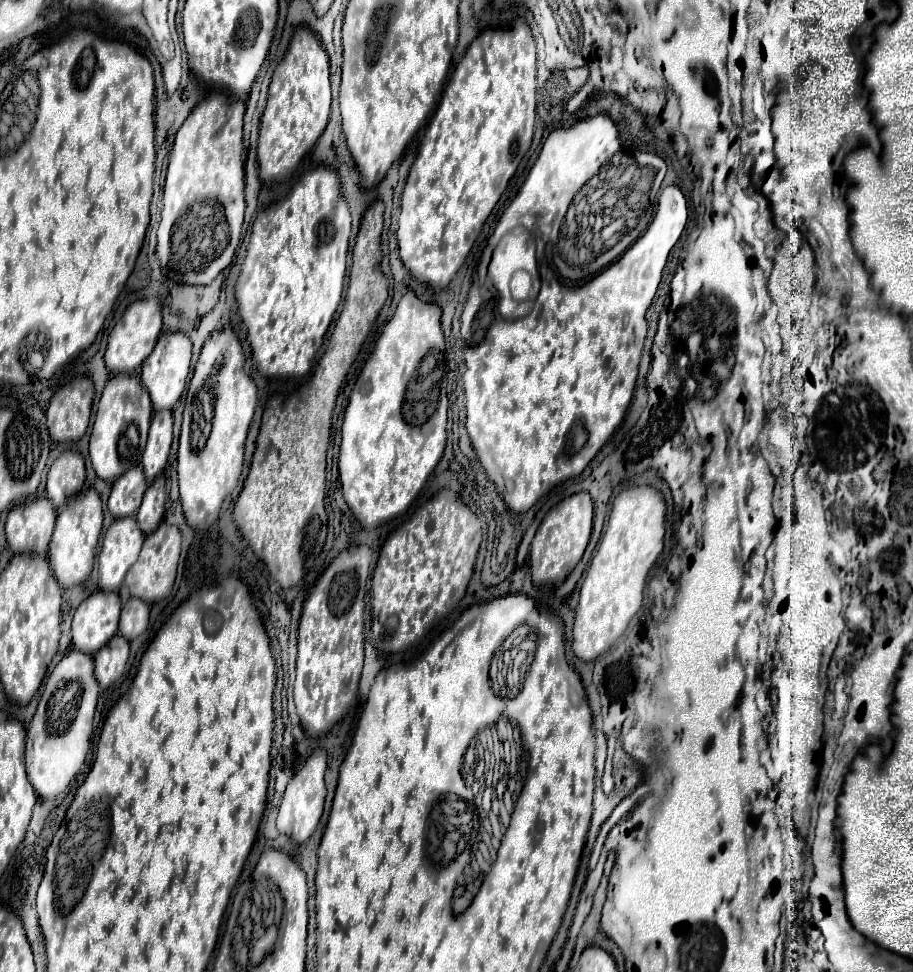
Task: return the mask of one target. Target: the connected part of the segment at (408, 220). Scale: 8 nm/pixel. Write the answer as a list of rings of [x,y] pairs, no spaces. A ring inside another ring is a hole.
[[[523,18],[513,22],[513,28],[487,28],[467,48],[461,62],[455,66],[441,102],[423,136],[419,154],[411,166],[399,214],[399,254],[413,278],[431,288],[445,288],[455,272],[465,262],[473,242],[477,240],[485,218],[499,202],[507,182],[515,174],[521,158],[531,146],[535,126],[537,100],[537,68],[535,40],[529,24]]]

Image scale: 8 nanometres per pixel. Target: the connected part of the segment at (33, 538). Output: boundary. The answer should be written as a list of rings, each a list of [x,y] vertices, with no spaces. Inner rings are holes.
[[[35,498],[21,506],[11,508],[5,534],[15,554],[23,552],[45,552],[55,528],[55,508],[47,498]]]

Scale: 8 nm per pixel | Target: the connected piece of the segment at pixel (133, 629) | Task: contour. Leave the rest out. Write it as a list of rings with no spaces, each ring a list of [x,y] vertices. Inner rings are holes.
[[[129,598],[123,606],[123,616],[119,620],[119,634],[135,640],[149,624],[149,604],[139,598]]]

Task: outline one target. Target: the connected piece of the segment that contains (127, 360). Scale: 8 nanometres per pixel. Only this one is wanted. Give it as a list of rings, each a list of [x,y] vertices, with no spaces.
[[[143,298],[133,302],[123,318],[123,324],[115,324],[115,328],[109,334],[107,340],[107,350],[105,350],[105,364],[111,374],[119,372],[133,372],[143,364],[143,360],[151,354],[159,334],[161,334],[161,304],[157,298]]]

